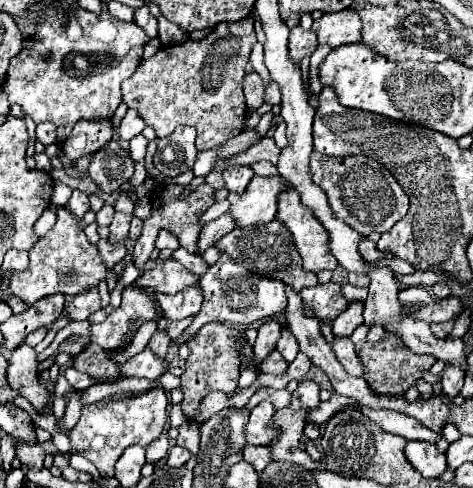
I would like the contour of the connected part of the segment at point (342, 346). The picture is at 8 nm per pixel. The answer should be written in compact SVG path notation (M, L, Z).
M334 338L332 350L338 358L338 362L344 366L344 370L352 376L362 376L362 366L360 366L360 358L354 350L354 344L350 338Z

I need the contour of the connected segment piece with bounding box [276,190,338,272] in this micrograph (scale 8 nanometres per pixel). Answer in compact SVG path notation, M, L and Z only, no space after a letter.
M286 190L280 194L276 218L292 232L296 248L304 260L304 270L320 272L334 270L338 266L330 252L330 236L326 228L320 224L314 212L300 202L296 190Z

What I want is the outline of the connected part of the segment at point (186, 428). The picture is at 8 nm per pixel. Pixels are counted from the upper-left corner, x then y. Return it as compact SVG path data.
M184 420L178 430L180 430L180 434L178 434L178 438L176 438L176 444L182 446L182 448L186 448L186 450L192 452L192 454L198 454L198 450L200 450L198 424L192 422L192 420Z

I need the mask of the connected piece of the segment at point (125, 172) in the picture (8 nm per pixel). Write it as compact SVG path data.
M112 140L104 150L92 154L92 162L88 166L88 174L92 182L104 194L112 194L134 174L134 162L130 156Z

